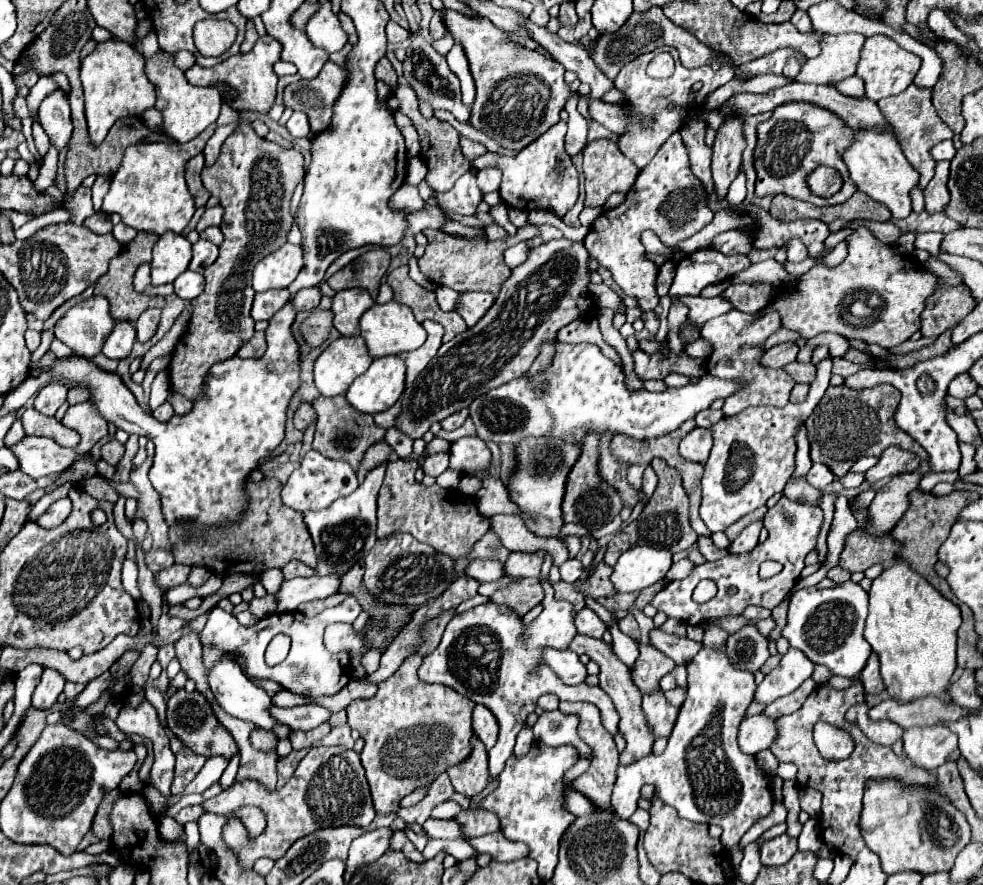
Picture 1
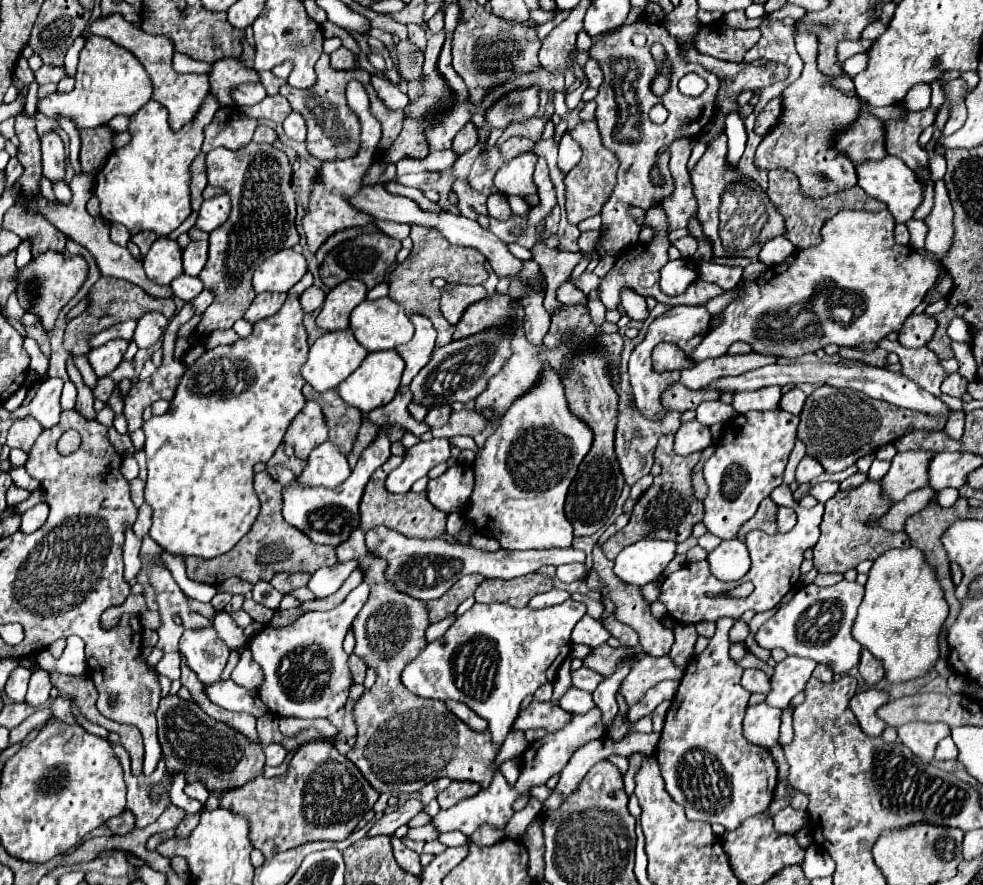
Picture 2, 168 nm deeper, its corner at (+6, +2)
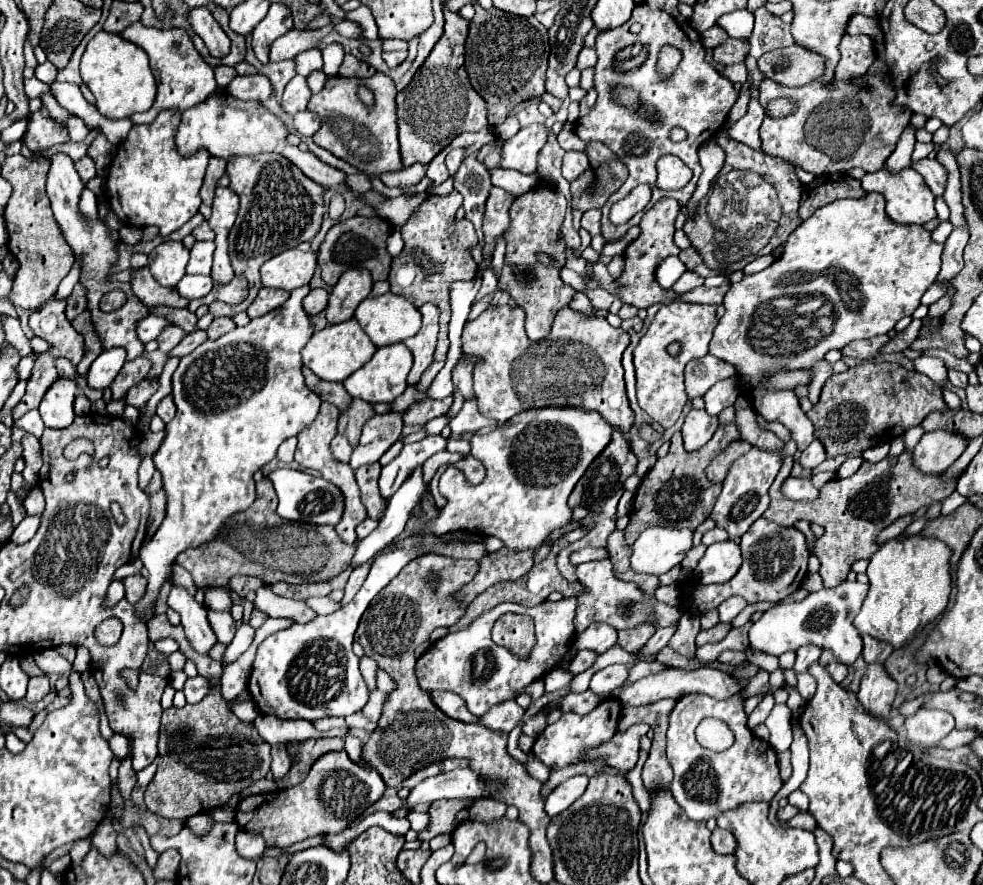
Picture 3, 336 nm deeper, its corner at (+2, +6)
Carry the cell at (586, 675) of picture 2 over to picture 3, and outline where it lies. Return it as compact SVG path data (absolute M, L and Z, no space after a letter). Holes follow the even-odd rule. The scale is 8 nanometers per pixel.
M608 665L594 673L590 681L590 689L602 697L608 697L616 687L622 687L628 679L628 665Z

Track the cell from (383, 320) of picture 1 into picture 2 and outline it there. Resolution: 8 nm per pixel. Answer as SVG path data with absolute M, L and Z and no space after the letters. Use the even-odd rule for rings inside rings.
M390 297L362 301L350 315L350 329L366 351L396 349L414 337L404 307Z

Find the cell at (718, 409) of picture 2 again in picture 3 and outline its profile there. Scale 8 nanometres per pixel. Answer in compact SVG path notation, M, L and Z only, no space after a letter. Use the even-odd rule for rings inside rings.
M726 379L726 381L722 381L722 383L716 383L716 385L704 395L706 411L708 411L710 415L718 415L724 407L734 405L736 397L738 397L738 389L736 389L734 379Z

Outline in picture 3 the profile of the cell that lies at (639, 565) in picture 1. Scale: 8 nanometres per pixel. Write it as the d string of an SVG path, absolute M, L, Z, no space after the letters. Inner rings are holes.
M650 527L632 545L632 569L636 573L662 575L674 565L680 565L690 549L690 529Z

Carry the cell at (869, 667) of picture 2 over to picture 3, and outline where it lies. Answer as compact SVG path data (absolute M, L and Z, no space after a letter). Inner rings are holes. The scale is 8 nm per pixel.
M864 635L864 651L862 657L866 663L884 663L888 659L888 655L894 651L894 647L886 641L878 641L870 635Z

